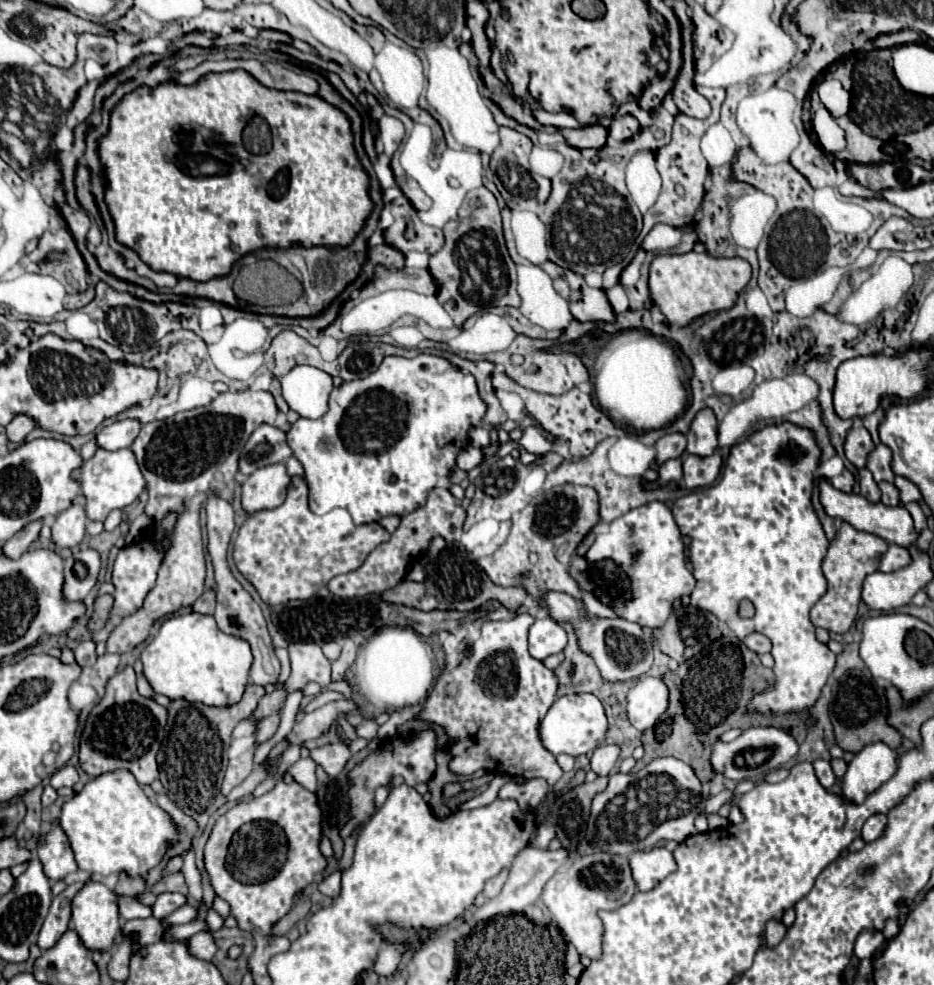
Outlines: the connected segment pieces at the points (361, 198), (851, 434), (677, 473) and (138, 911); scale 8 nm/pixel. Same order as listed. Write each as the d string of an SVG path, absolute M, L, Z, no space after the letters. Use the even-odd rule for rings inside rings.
M226 71L202 77L194 85L180 85L176 81L166 81L156 87L136 87L132 93L126 93L120 103L110 113L110 129L98 143L98 157L104 167L106 175L106 205L116 229L116 241L134 249L144 263L148 263L154 271L168 271L176 277L190 277L194 281L208 281L212 277L228 275L232 269L232 253L246 255L262 247L316 247L316 245L330 245L330 247L346 247L356 233L364 227L366 217L372 211L372 201L368 195L368 175L360 165L356 151L352 147L352 133L348 117L326 103L318 95L302 95L296 91L270 91L270 87L262 87L258 79L246 75L246 71ZM252 117L264 117L270 123L274 147L266 155L252 155L246 151L242 143L242 129Z
M852 419L852 421L854 423L846 435L844 453L846 453L846 459L860 469L860 467L866 467L866 459L868 459L868 453L874 449L874 443L870 439L870 433L860 423L860 419Z
M670 459L670 461L662 463L660 469L658 469L658 473L660 473L658 483L646 483L646 487L658 487L660 483L668 485L670 481L680 483L682 481L682 459Z
M122 897L122 917L124 919L136 919L136 917L150 917L152 911L148 905L142 905L134 901L132 897Z

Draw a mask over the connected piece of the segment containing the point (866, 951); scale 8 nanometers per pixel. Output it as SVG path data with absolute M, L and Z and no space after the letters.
M862 931L854 943L854 955L858 959L870 959L884 941L886 939L880 931Z

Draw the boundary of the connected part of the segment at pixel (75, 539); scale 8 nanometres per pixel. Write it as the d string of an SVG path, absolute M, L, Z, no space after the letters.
M72 505L52 525L52 541L58 547L74 547L84 539L84 507Z

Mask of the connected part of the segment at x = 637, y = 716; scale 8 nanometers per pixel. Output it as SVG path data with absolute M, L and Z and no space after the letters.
M640 677L626 695L628 719L638 731L654 727L668 707L668 689L662 679Z

